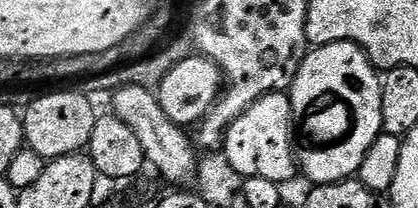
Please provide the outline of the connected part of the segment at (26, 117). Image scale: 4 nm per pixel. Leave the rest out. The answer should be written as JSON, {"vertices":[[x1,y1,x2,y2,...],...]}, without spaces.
{"vertices":[[81,91,50,92,47,96,38,96,22,116,22,134,25,147,36,150,46,161,61,156,72,156,81,153,92,138,92,126,96,126,98,116,89,95]]}

